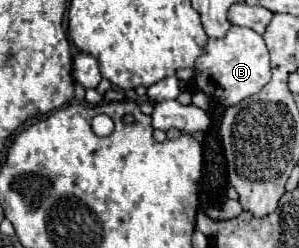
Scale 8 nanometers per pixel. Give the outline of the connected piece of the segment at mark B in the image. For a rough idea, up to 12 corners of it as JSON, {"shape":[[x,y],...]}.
{"shape":[[231,26],[195,60],[193,92],[225,108],[271,80],[263,36]]}

